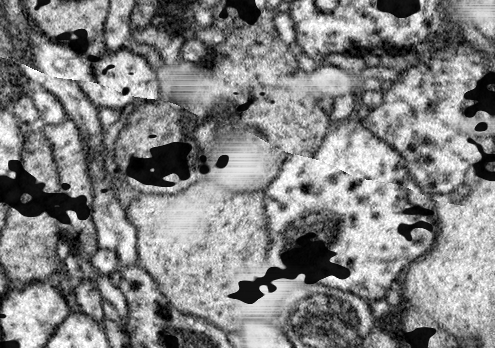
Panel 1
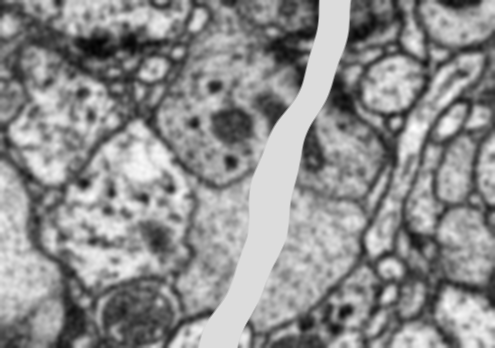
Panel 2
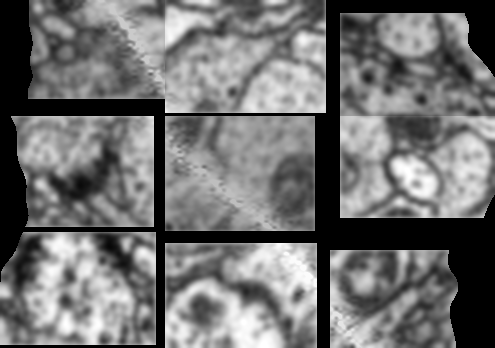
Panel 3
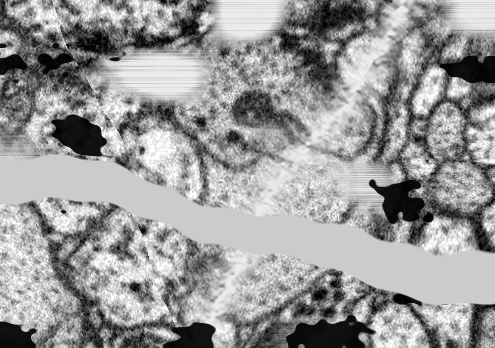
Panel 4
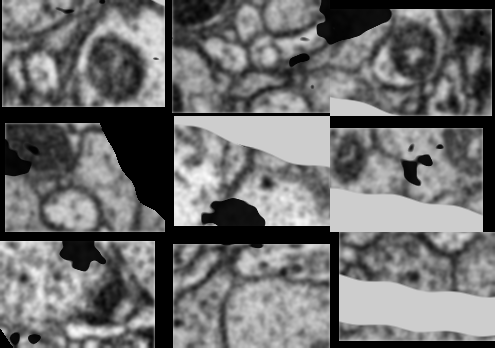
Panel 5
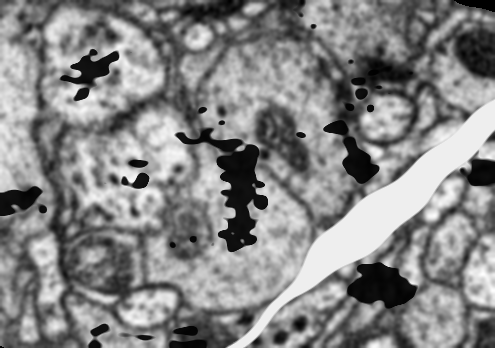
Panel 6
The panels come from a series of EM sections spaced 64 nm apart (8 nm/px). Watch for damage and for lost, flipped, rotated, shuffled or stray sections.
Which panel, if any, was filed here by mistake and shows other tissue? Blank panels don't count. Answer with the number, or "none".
none

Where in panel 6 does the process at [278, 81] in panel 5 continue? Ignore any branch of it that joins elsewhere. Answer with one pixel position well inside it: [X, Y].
[426, 117]

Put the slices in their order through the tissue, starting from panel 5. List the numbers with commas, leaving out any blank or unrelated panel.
5, 3, 6, 4, 2, 1

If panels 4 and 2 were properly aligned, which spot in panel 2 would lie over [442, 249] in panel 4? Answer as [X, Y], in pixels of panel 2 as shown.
[457, 311]

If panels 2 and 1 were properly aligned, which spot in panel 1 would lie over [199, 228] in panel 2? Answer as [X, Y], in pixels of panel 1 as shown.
[265, 230]

